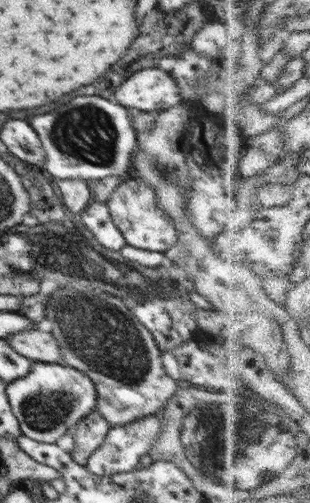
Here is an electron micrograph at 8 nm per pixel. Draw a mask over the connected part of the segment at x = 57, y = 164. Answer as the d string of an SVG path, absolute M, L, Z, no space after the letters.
M75 97L51 113L33 117L31 125L46 151L45 169L57 179L95 181L109 175L127 176L139 134L131 124L130 111L103 97Z

